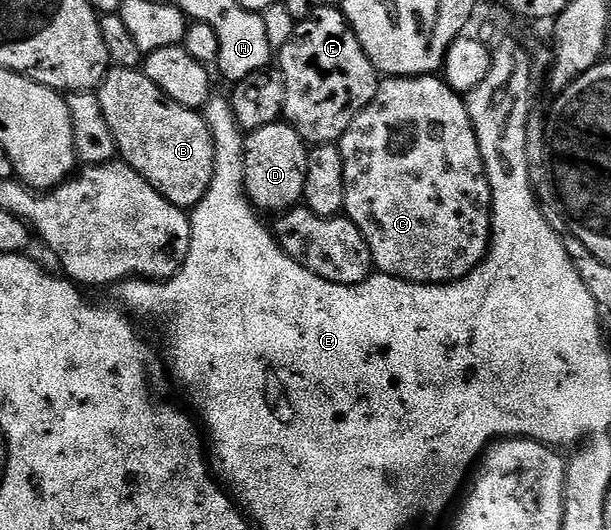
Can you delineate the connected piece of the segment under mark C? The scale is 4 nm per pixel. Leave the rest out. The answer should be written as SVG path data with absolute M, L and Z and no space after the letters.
M442 76L387 77L380 84L375 98L355 116L337 144L341 151L341 163L345 163L343 213L355 224L357 231L365 235L365 243L369 243L372 266L378 272L400 277L402 281L414 281L417 285L446 285L448 281L461 280L479 266L487 253L488 245L491 244L491 188L466 100L452 90Z

